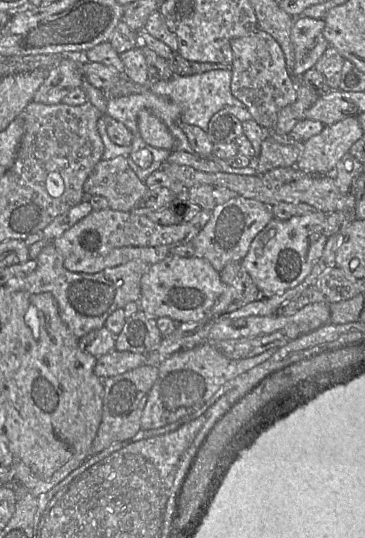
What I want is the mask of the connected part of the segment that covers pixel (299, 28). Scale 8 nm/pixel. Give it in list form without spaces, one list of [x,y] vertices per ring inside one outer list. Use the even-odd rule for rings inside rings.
[[[299,16],[294,19],[291,29],[291,42],[295,52],[295,65],[292,76],[299,79],[313,68],[322,54],[330,46],[323,35],[325,22]]]

